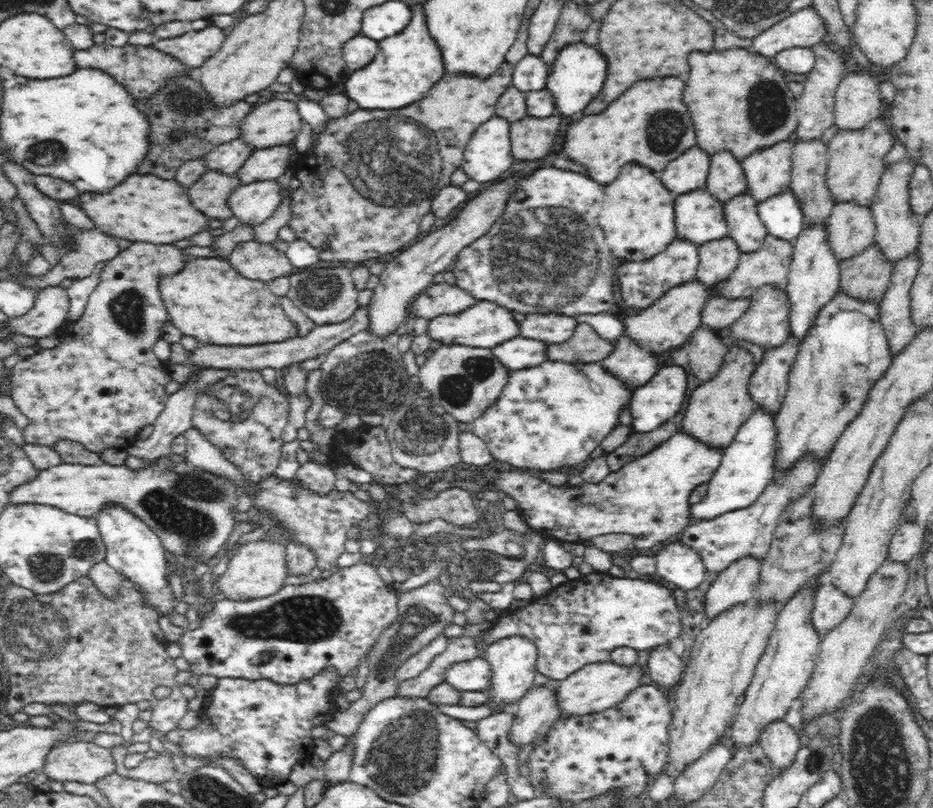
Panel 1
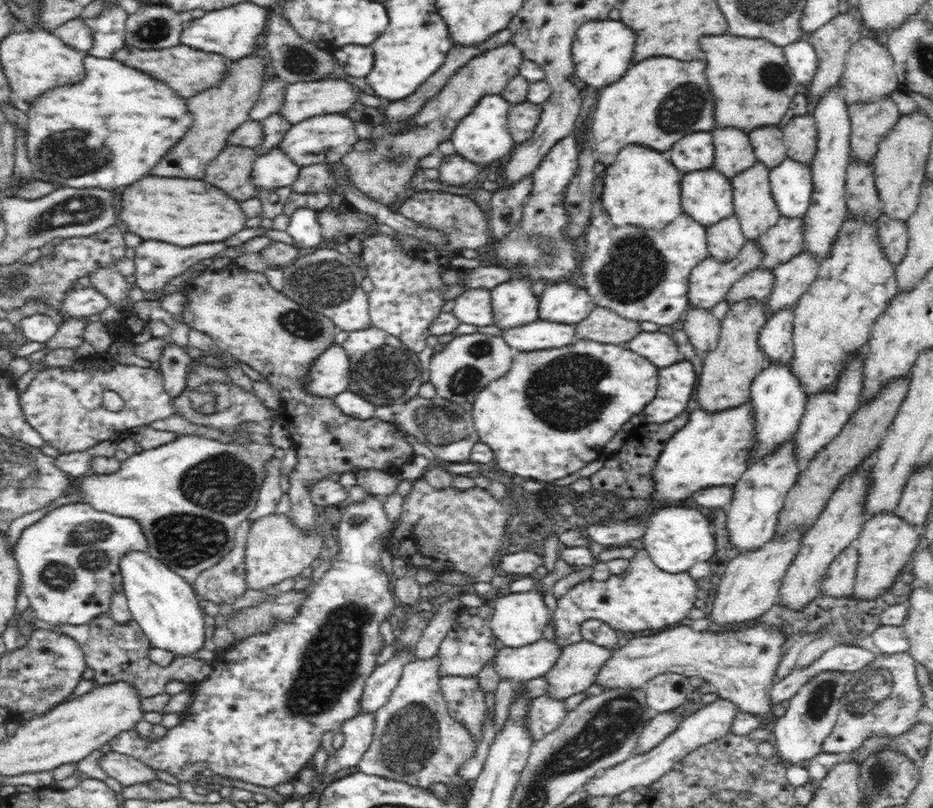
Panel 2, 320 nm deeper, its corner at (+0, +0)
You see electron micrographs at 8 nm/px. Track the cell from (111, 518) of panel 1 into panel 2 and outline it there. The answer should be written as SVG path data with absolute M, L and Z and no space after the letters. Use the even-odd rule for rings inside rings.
M129 551L120 559L119 567L123 578L122 591L126 595L133 620L141 626L154 648L171 652L173 658L191 657L204 649L206 623L204 623L205 616L202 612L203 603L198 601L197 594L187 579L180 577L176 570L169 569L159 559L145 551Z

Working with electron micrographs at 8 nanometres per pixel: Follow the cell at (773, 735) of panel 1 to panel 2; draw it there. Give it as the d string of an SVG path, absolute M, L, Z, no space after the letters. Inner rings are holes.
M752 622L740 629L727 630L721 633L719 630L705 629L696 631L689 625L676 625L668 630L657 631L656 634L642 635L631 638L622 643L620 648L609 658L600 674L597 675L597 682L610 689L642 689L644 684L652 677L666 673L674 673L686 678L700 677L712 686L720 698L732 701L740 713L750 713L753 716L761 717L764 724L772 723L775 718L771 711L771 688L774 677L780 665L786 648L786 640L793 634L787 634L784 626L772 626L767 622Z

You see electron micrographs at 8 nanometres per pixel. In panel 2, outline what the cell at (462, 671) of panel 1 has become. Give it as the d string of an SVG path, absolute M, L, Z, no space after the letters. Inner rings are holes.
M540 638L531 645L520 646L518 649L501 647L493 657L494 669L501 678L513 682L545 677L552 670L562 648L553 639Z

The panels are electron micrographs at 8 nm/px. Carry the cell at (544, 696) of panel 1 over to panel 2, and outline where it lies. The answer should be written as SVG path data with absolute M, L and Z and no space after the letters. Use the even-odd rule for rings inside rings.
M582 640L575 642L574 645L568 645L562 648L562 654L557 658L552 670L545 675L547 678L545 696L557 698L562 701L572 694L584 692L591 684L597 682L597 675L604 667L605 662L612 658L612 655L620 648L622 643L618 646L598 646L593 642Z

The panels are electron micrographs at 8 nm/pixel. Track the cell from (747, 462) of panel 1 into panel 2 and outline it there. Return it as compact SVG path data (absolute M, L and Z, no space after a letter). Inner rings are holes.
M769 361L768 366L756 374L755 381L752 382L750 400L756 413L756 440L758 442L756 450L752 452L754 463L774 453L778 446L787 444L788 440L793 440L792 437L796 435L804 417L809 398L791 369L791 361L787 364Z

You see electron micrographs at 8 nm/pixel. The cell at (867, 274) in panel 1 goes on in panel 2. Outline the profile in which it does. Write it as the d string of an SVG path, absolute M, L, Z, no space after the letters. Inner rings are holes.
M883 212L877 218L877 235L887 259L897 265L907 253L907 221L894 220Z

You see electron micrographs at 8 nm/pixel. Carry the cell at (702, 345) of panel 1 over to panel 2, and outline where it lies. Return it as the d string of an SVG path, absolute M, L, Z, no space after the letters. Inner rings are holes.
M688 308L679 326L685 330L692 346L700 355L716 348L721 334L721 320L709 310Z

